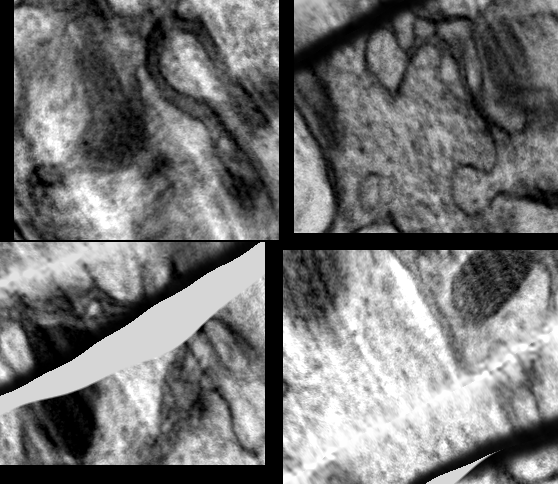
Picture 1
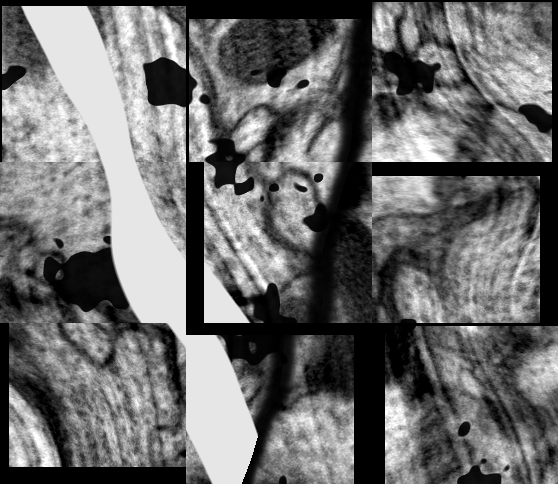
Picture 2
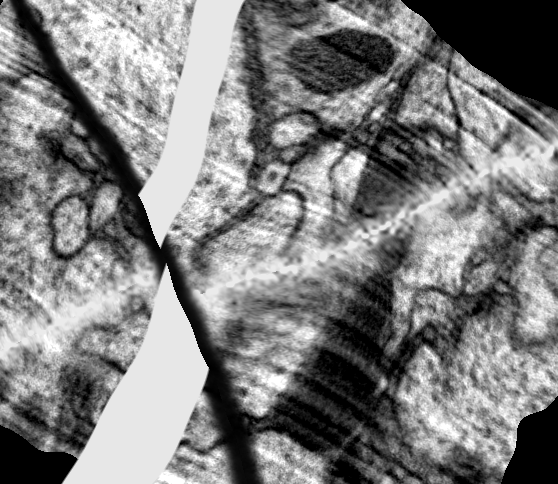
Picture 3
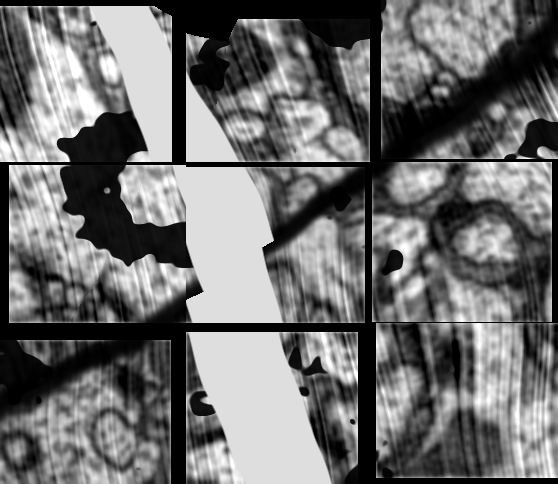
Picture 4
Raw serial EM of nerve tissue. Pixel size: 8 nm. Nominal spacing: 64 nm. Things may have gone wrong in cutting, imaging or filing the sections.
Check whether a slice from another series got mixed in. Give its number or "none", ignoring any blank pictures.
none

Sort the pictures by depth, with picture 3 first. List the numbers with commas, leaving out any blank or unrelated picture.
3, 2, 1, 4

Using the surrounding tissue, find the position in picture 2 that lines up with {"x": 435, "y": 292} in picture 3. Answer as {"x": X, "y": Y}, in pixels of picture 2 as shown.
{"x": 389, "y": 220}

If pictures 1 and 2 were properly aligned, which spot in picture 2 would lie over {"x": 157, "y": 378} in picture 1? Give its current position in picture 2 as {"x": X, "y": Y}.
{"x": 449, "y": 150}

